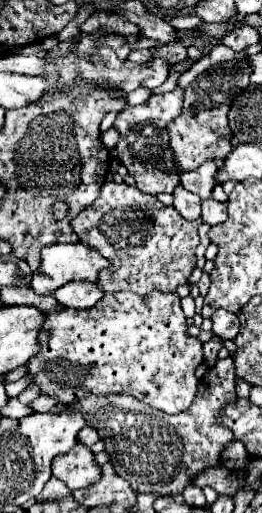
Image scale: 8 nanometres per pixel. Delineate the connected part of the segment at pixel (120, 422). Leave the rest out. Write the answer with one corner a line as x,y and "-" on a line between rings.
227,357
215,361
215,365
199,381
193,405
177,415
161,413
125,393
85,397
75,405
65,405
63,409
81,413
87,419
87,427
101,433
105,453
109,453
109,461
113,469
117,469
119,477
125,477
125,481
129,481
137,493
155,493
161,497
179,495
187,485
193,483
197,473
211,467
223,467
219,455
233,441
233,437
227,427
215,425
215,419
227,403
233,403
233,399
237,399
235,367
233,359

